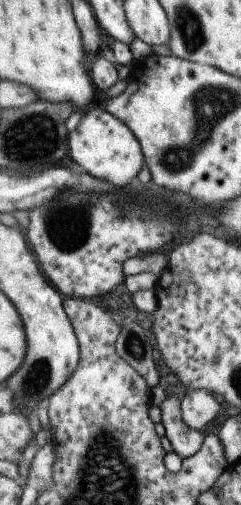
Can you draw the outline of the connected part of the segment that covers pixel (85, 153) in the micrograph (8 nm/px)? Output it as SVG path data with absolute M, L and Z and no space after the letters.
M91 106L84 113L76 128L67 133L67 144L68 156L74 164L78 164L88 176L114 188L129 184L144 162L140 144L132 132L100 106Z

